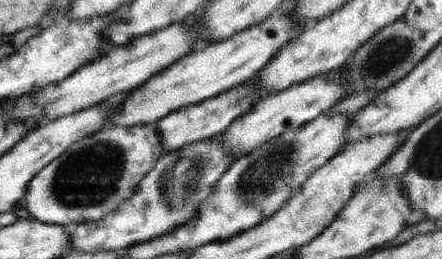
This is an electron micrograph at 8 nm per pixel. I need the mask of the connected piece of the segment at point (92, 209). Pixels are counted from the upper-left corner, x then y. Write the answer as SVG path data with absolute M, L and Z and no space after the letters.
M153 124L102 128L92 135L81 138L35 174L23 197L26 210L32 215L31 219L66 227L103 219L137 191L139 182L153 169L156 161L161 157L161 142L162 137Z

